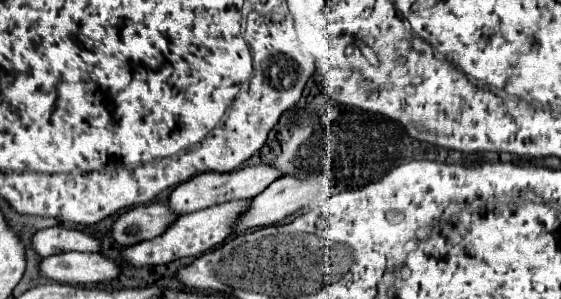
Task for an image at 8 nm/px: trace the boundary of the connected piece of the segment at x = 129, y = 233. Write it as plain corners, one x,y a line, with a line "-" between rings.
168,200
136,206
122,214
112,226
112,238
120,246
134,246
144,240
154,240
166,232
170,224
178,220
176,212
168,208

